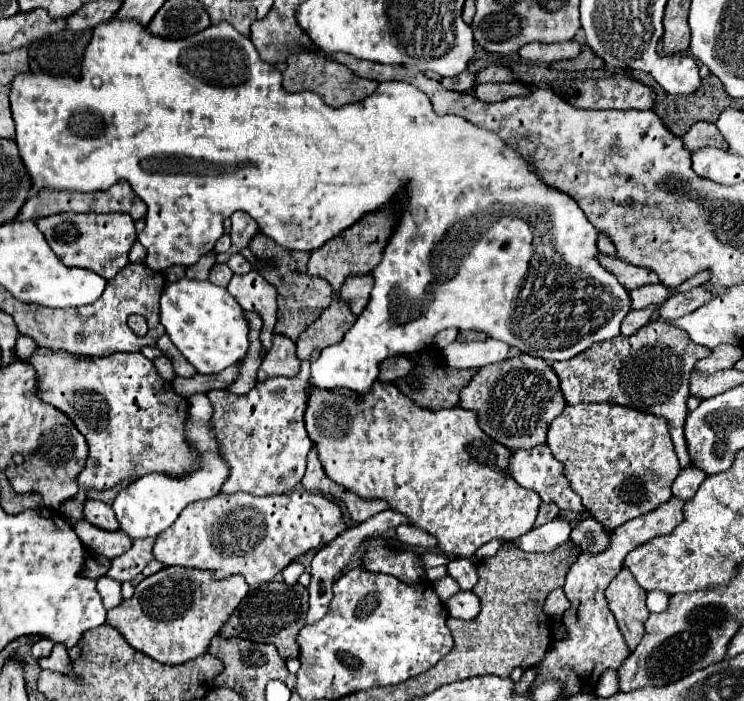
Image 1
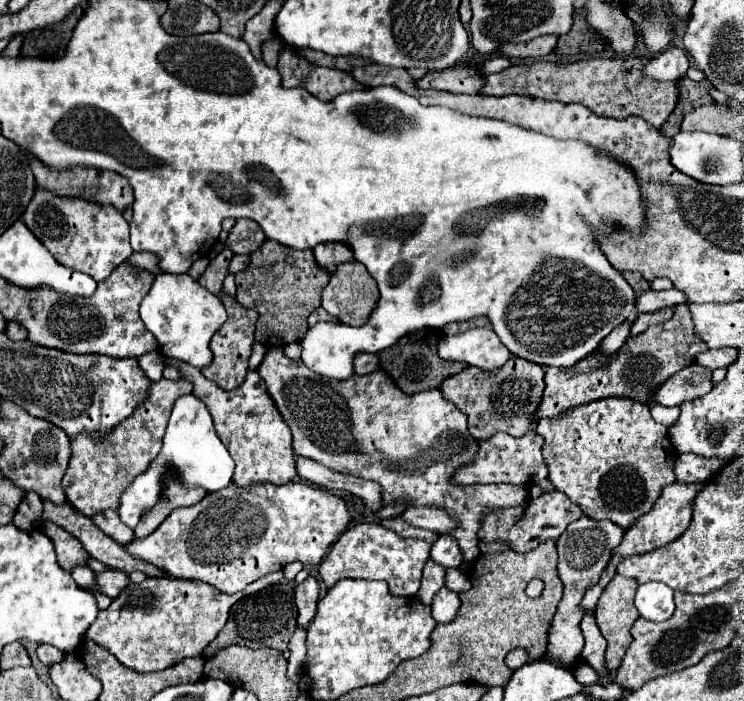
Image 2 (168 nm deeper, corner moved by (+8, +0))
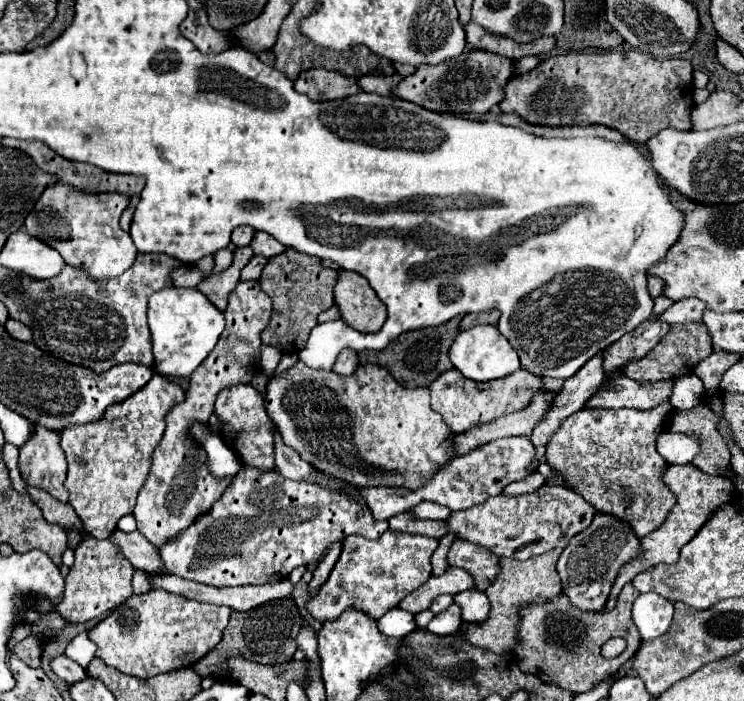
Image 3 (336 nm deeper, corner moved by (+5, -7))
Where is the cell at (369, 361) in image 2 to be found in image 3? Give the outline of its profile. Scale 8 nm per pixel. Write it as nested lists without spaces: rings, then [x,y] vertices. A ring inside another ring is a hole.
[[[341,352],[339,360],[335,362],[333,372],[339,376],[353,376],[355,370],[359,368],[359,358],[355,352]]]

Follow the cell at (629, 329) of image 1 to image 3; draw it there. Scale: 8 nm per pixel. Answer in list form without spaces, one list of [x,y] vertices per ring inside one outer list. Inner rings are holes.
[[[601,354],[593,356],[575,376],[571,376],[571,380],[565,380],[561,388],[563,396],[559,396],[559,404],[551,408],[551,416],[547,416],[547,420],[543,420],[543,424],[539,424],[539,428],[535,428],[535,432],[531,434],[531,440],[535,440],[539,452],[539,460],[543,460],[545,456],[545,444],[551,432],[555,432],[567,416],[581,410],[605,380],[607,380],[607,372],[603,368]]]

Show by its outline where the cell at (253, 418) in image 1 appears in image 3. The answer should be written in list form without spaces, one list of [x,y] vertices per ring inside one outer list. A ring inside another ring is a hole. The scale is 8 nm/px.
[[[237,384],[219,392],[213,414],[219,418],[219,434],[229,450],[233,450],[243,466],[269,472],[275,468],[275,430],[273,422],[265,412],[265,398],[251,384]]]

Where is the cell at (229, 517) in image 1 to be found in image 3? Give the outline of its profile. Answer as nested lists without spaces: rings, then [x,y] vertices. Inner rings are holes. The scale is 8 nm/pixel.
[[[241,468],[213,508],[157,552],[169,574],[215,588],[257,586],[285,580],[297,566],[319,564],[327,548],[349,534],[375,540],[385,530],[387,522],[377,522],[369,508],[343,492],[313,482],[287,480],[277,470],[259,476],[255,468]]]

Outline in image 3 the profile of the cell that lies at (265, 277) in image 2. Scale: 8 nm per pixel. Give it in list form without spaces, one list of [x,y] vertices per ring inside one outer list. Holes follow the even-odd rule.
[[[287,248],[281,256],[271,258],[261,274],[261,288],[273,300],[273,316],[269,326],[261,332],[263,344],[279,348],[283,354],[297,354],[303,350],[311,328],[317,324],[319,312],[333,306],[333,286],[337,282],[337,270],[325,268],[317,256],[301,254]]]

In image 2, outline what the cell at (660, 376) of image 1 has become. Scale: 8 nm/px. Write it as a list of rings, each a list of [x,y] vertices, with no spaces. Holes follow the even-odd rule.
[[[678,305],[674,309],[674,317],[662,325],[650,327],[640,337],[628,339],[620,351],[612,355],[592,353],[584,361],[578,361],[570,369],[546,367],[546,389],[540,401],[540,409],[536,409],[534,421],[544,417],[556,417],[576,405],[584,405],[588,401],[604,399],[604,397],[632,397],[642,403],[650,403],[654,389],[664,383],[676,371],[694,363],[696,355],[706,351],[708,345],[700,341],[694,333],[694,323],[690,319],[690,311],[686,305]]]

